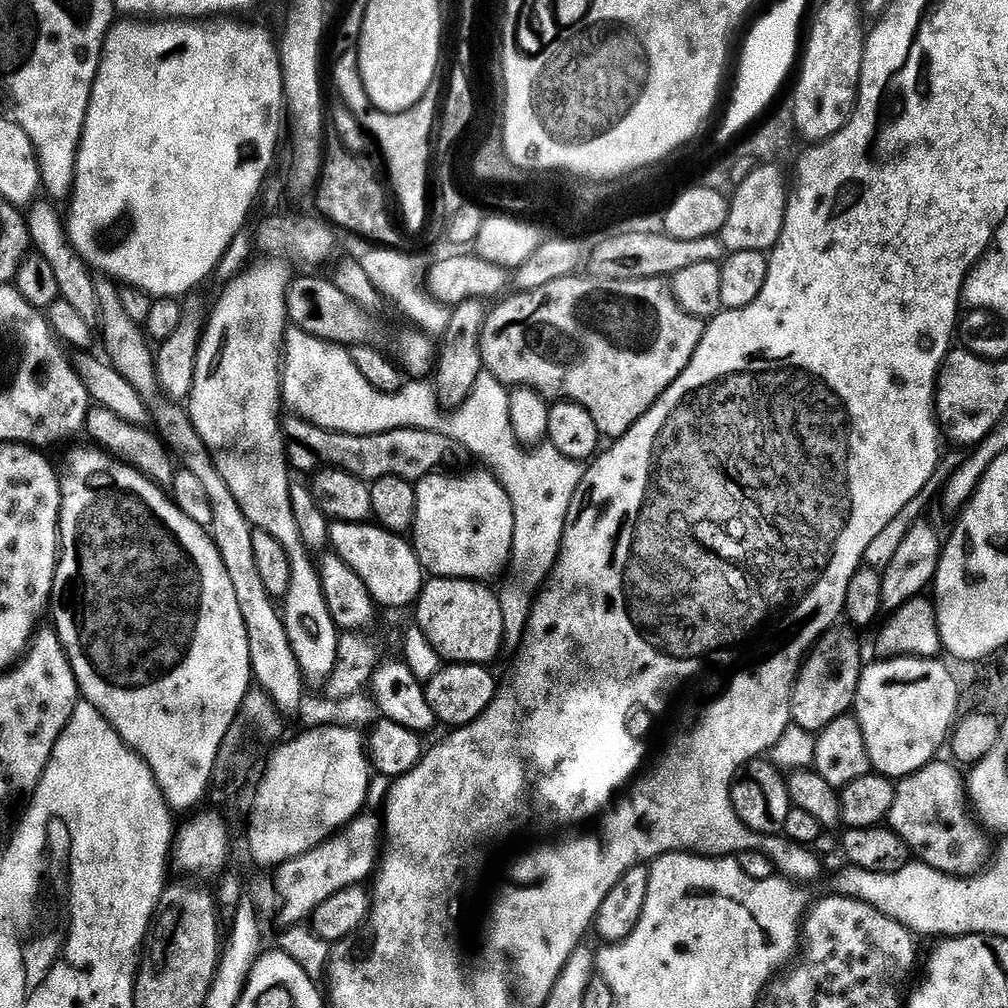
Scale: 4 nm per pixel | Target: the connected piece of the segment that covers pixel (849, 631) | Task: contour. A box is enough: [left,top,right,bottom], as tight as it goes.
[791,623,862,734]

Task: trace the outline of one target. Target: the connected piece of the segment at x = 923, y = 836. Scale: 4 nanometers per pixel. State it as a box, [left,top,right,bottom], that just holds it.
[886,759,988,878]

